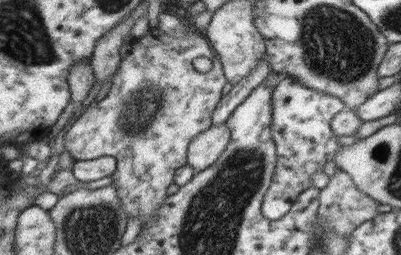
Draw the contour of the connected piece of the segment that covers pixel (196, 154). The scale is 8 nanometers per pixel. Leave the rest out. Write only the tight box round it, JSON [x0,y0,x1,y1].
[187,124,230,173]

